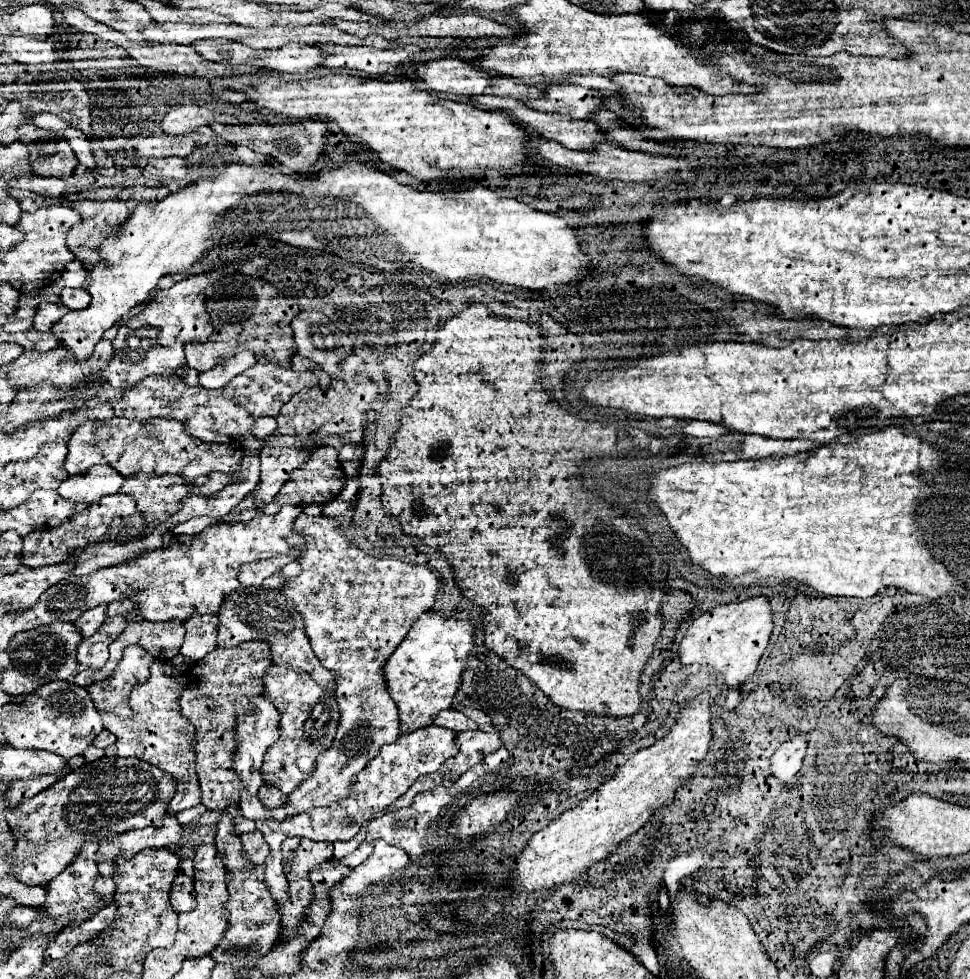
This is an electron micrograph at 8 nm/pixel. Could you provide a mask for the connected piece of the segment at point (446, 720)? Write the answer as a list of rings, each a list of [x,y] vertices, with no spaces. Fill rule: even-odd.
[[[447,710],[447,712],[439,712],[439,716],[435,718],[435,724],[443,726],[443,728],[451,728],[453,732],[465,732],[465,730],[477,730],[477,722],[471,720],[469,716],[465,716],[463,712],[457,710]]]

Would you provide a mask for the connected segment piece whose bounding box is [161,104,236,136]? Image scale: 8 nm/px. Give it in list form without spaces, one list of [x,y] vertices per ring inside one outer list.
[[[190,104],[187,106],[175,106],[162,120],[162,129],[168,135],[185,135],[203,125],[211,125],[213,122],[223,124],[235,124],[235,117],[229,114],[215,114],[204,106]]]

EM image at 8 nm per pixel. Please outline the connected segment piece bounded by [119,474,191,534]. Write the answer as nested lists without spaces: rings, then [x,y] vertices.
[[[165,474],[145,480],[127,478],[119,492],[135,498],[139,512],[149,520],[149,534],[157,524],[167,520],[167,516],[171,516],[175,508],[179,508],[179,500],[189,496],[189,490],[191,482],[187,478]]]

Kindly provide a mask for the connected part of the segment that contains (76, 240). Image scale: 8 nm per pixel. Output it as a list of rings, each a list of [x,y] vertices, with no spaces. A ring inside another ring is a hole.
[[[81,200],[71,202],[69,206],[79,212],[81,222],[69,230],[67,244],[75,252],[77,260],[81,260],[83,264],[87,262],[95,264],[99,262],[97,248],[103,236],[119,230],[119,226],[129,216],[127,204],[123,200],[105,200],[105,202]]]

